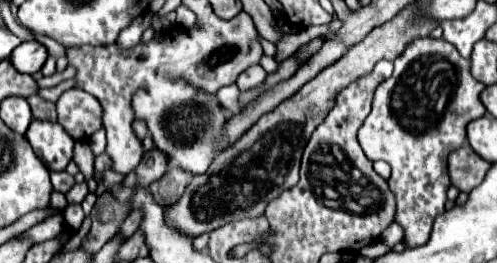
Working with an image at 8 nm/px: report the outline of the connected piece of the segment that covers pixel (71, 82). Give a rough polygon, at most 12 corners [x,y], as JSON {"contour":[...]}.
{"contour":[[76,79],[63,81],[54,87],[40,89],[45,100],[56,102],[63,92],[76,86]]}

